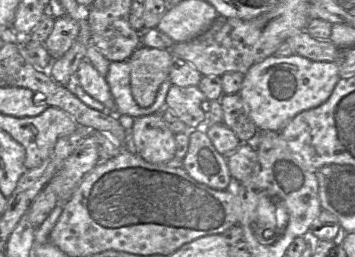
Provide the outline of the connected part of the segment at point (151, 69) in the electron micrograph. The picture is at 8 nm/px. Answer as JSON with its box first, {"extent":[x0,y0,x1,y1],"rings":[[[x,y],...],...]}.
{"extent":[128,45,172,107],"rings":[[[140,45],[128,59],[132,95],[140,107],[154,103],[160,86],[169,79],[172,57],[170,50]]]}

